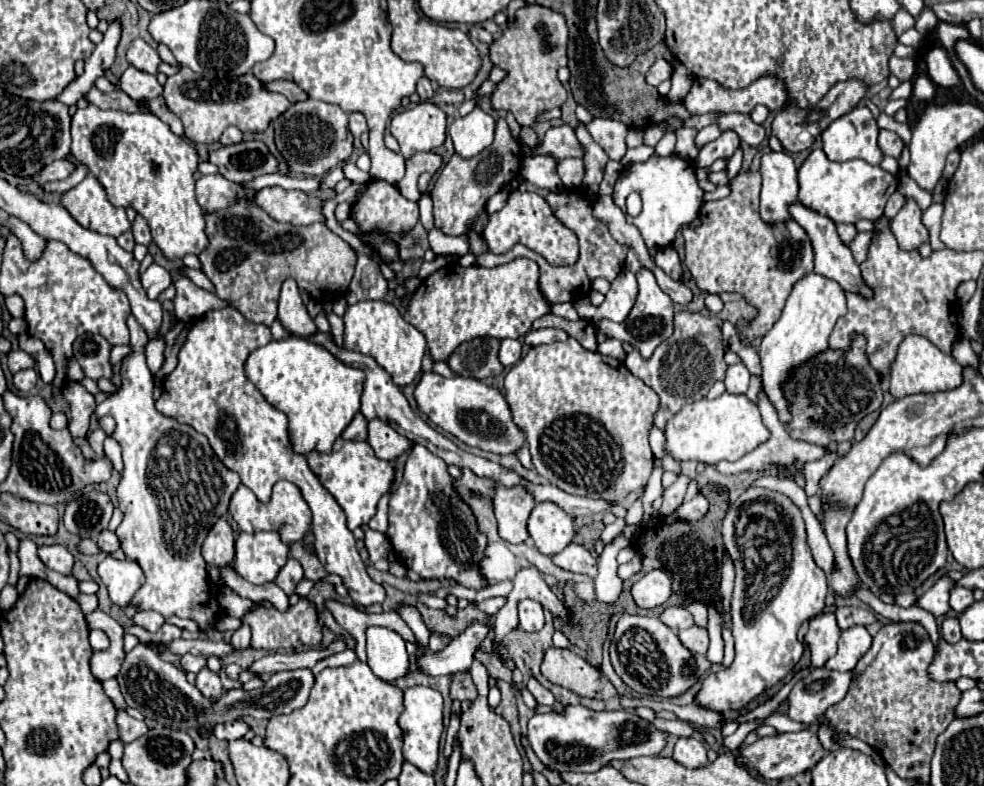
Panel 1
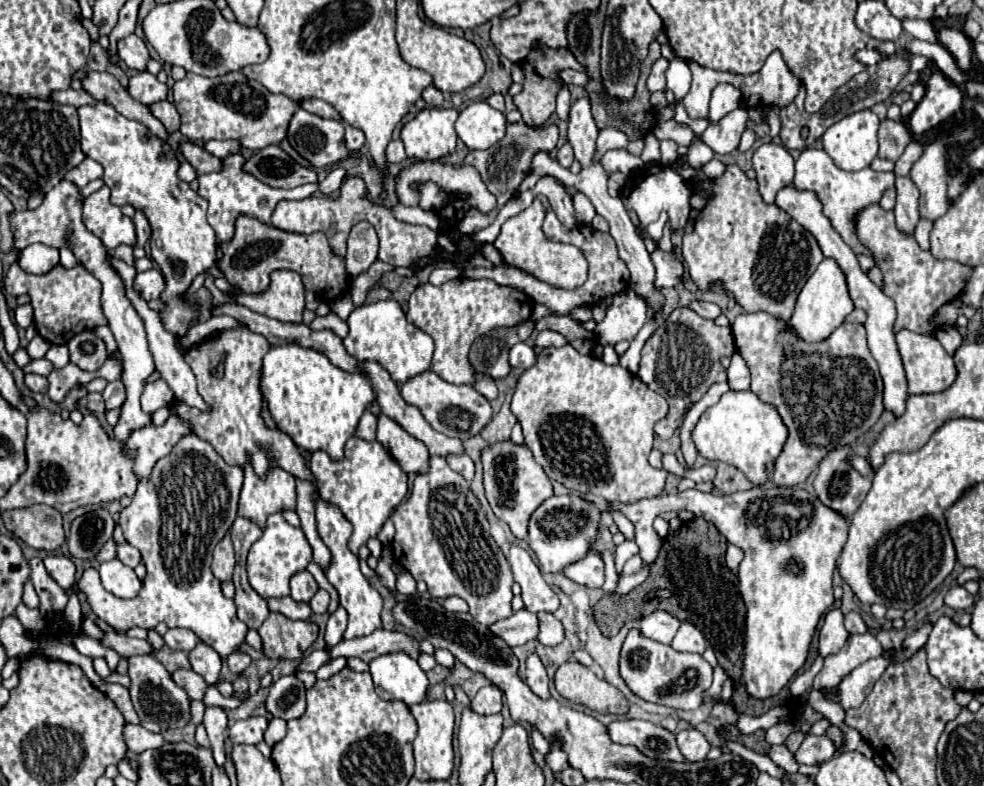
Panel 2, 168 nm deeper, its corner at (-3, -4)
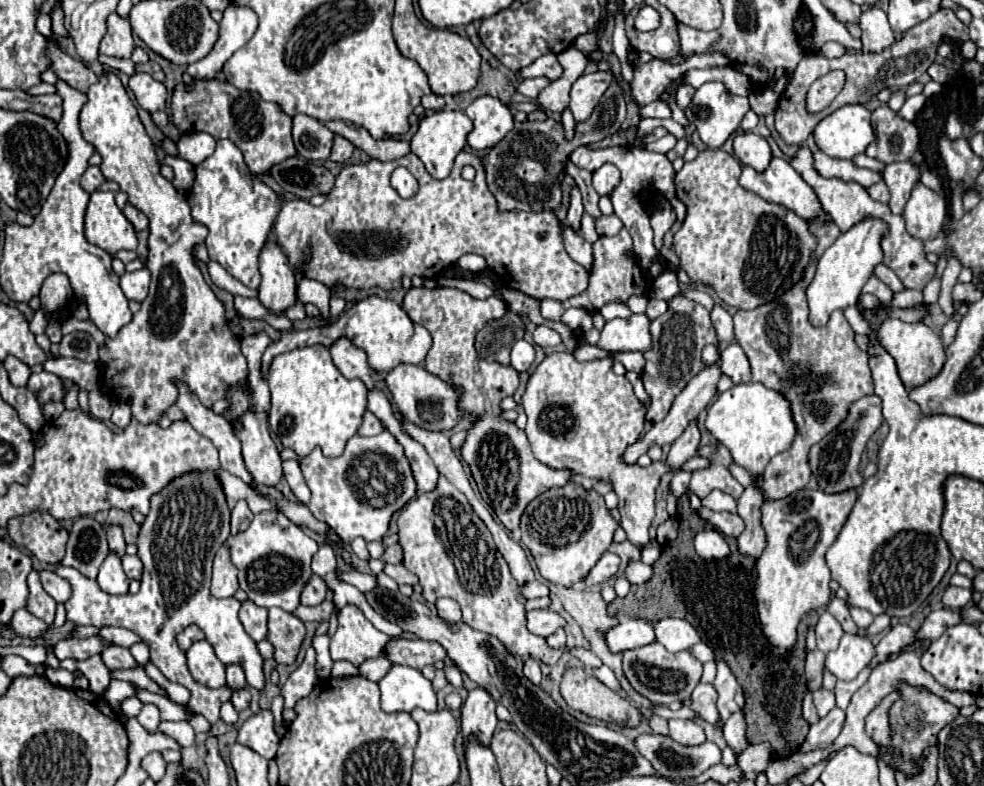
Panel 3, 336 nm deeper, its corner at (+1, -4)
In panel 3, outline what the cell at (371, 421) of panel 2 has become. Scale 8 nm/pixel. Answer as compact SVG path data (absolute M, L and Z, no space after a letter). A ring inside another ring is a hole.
M367 410L365 416L363 416L363 424L361 424L361 428L359 428L359 434L361 434L361 436L375 436L375 434L379 434L379 432L383 432L383 430L385 430L383 424Z

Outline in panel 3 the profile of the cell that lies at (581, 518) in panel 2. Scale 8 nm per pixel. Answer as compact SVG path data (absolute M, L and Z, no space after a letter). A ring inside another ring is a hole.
M575 484L539 494L521 516L523 544L529 548L539 574L559 586L571 586L591 570L591 564L609 548L617 526L603 498L595 490L585 490Z

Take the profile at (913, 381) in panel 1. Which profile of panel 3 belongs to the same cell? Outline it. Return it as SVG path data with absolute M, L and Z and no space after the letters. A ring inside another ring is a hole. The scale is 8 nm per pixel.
M891 318L891 320L883 322L883 328L879 330L879 338L883 340L883 346L895 358L899 376L907 390L923 386L925 382L935 378L943 370L945 346L943 346L941 338L933 330L929 330L925 324L907 324L907 322Z

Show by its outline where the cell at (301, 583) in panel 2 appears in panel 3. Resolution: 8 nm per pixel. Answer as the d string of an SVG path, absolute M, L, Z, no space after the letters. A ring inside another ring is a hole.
M313 574L311 580L305 584L305 588L301 590L301 604L303 606L321 604L325 594L327 594L327 584L323 584L323 580L319 580L319 576Z

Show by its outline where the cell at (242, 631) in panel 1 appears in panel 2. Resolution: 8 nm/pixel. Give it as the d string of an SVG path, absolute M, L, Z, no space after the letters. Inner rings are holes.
M235 652L235 654L231 654L227 658L227 664L229 664L229 670L233 674L241 674L251 664L251 658L247 654L243 654L243 652Z

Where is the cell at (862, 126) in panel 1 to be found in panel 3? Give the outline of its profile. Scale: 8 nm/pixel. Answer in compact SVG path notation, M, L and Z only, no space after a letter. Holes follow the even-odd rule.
M861 104L843 106L831 116L823 118L813 136L819 150L827 156L837 160L853 160L875 140L871 112Z

